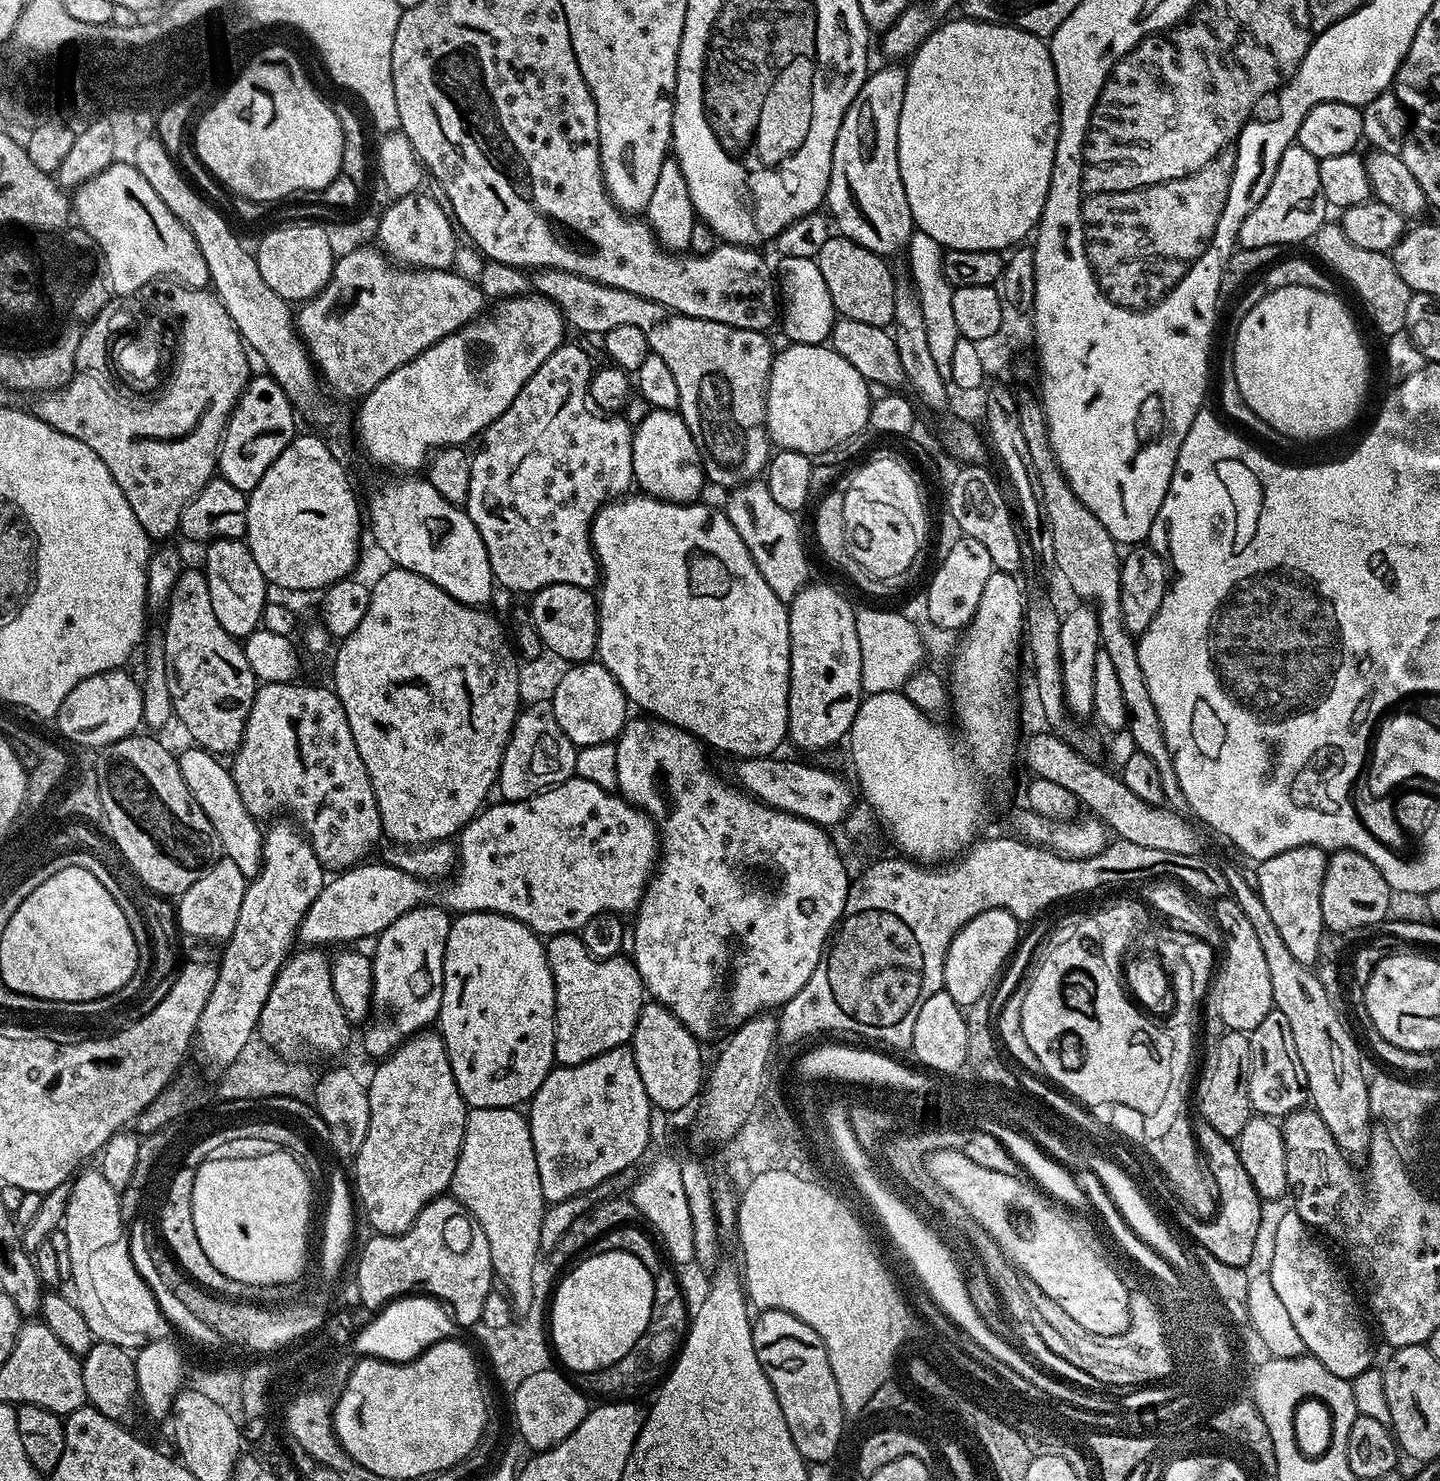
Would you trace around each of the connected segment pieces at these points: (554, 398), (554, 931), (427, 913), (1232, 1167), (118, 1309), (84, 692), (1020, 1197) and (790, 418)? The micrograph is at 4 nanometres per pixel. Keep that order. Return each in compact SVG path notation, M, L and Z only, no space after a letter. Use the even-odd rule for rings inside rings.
M579 343L561 344L538 370L534 370L511 406L484 429L484 445L477 456L471 457L466 511L478 534L482 534L492 575L499 587L501 584L527 594L551 584L573 584L589 590L597 587L598 561L592 551L592 519L605 504L619 501L629 491L627 488L633 487L634 428L620 414L609 415L609 420L603 420L600 414L595 416L596 412L586 399L593 373L594 363Z
M579 778L567 780L564 784L556 784L552 788L545 788L543 792L532 796L528 800L514 800L499 802L493 808L485 807L471 820L458 836L458 871L455 873L456 885L452 888L452 908L456 914L465 912L497 912L503 916L512 916L521 920L525 926L541 937L557 936L560 932L575 933L584 928L590 918L599 912L614 912L617 914L631 913L640 903L647 884L650 869L658 856L658 828L655 823L641 809L631 805L623 796L610 794L602 790L602 786L594 786L594 782L586 782Z
M417 906L402 918L398 918L386 931L381 932L375 941L376 952L371 953L374 970L374 986L372 987L372 1013L367 1025L368 1033L364 1036L364 1048L375 1058L387 1058L417 1032L427 1029L428 1024L440 1015L442 990L444 989L444 955L446 954L446 938L450 934L452 920L449 913L440 908L423 908Z
M1201 1119L1195 1121L1194 1135L1199 1151L1206 1161L1206 1172L1214 1185L1218 1207L1215 1216L1197 1223L1200 1225L1195 1225L1191 1231L1196 1244L1218 1262L1245 1269L1259 1240L1262 1201L1254 1190L1254 1182L1250 1182L1250 1174L1246 1174L1246 1166L1242 1166L1242 1158L1237 1154L1233 1141L1218 1134L1218 1130L1210 1126L1210 1122Z
M92 1168L88 1172L81 1171L71 1181L66 1202L62 1230L66 1234L66 1242L70 1250L70 1283L76 1291L74 1303L79 1308L82 1317L86 1318L93 1337L99 1343L113 1344L116 1348L139 1350L156 1340L165 1339L169 1335L170 1325L164 1312L158 1306L150 1286L138 1274L132 1261L129 1233L126 1231L126 1221L120 1213L121 1193L106 1182L99 1170Z
M127 671L99 672L74 686L56 711L54 723L64 740L82 746L114 744L133 735L143 721L141 685L127 676Z
M951 1147L944 1149L940 1153L937 1151L929 1159L928 1168L933 1178L935 1178L950 1195L962 1204L965 1211L968 1212L970 1217L979 1222L982 1229L988 1232L992 1241L995 1241L997 1248L1000 1248L1001 1251L1008 1256L1010 1261L1015 1264L1024 1275L1028 1276L1029 1279L1036 1283L1046 1295L1055 1300L1055 1302L1058 1302L1058 1304L1062 1306L1062 1309L1066 1310L1067 1314L1070 1314L1072 1318L1076 1319L1078 1316L1116 1316L1116 1308L1127 1308L1124 1312L1120 1312L1120 1316L1124 1316L1121 1325L1128 1326L1130 1324L1131 1316L1130 1310L1128 1309L1129 1290L1123 1285L1122 1278L1118 1276L1114 1268L1111 1268L1107 1264L1105 1257L1101 1255L1100 1252L1099 1254L1096 1253L1095 1250L1088 1245L1087 1238L1079 1232L1081 1229L1077 1227L1077 1225L1071 1224L1070 1221L1068 1221L1068 1218L1062 1218L1061 1215L1049 1205L1049 1203L1045 1203L1045 1198L1042 1198L1042 1194L1037 1194L1031 1189L1030 1185L1028 1185L1027 1179L1021 1178L1020 1176L1002 1174L996 1170L984 1171L983 1168L977 1168L974 1164L968 1163L968 1160L965 1160L963 1156L959 1156L955 1152L955 1149L952 1149Z
M789 343L772 357L772 368L768 371L768 418L766 427L771 443L785 452L801 452L807 456L822 453L832 447L847 444L853 436L868 427L868 409L870 407L870 385L868 381L842 358L830 346L824 344Z

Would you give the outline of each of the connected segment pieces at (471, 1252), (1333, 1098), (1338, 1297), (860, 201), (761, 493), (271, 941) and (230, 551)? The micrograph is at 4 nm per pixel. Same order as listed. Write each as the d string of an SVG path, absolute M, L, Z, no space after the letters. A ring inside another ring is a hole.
M445 1194L439 1200L431 1200L418 1214L418 1218L401 1236L369 1235L364 1249L356 1260L358 1285L361 1302L365 1309L380 1310L389 1301L399 1300L409 1294L427 1294L435 1297L450 1309L452 1318L461 1329L468 1330L480 1320L482 1306L488 1293L492 1291L492 1263L490 1262L490 1242L482 1234L482 1226L472 1219L460 1201Z
M1225 865L1223 869L1231 897L1242 907L1242 912L1249 919L1250 926L1261 943L1262 954L1269 967L1273 1007L1289 1020L1294 1046L1297 1047L1302 1070L1306 1072L1309 1101L1326 1122L1327 1129L1340 1149L1350 1156L1363 1151L1365 1153L1372 1141L1368 1124L1372 1120L1372 1113L1369 1108L1369 1081L1367 1075L1364 1076L1358 1044L1340 1018L1335 1001L1330 999L1318 981L1315 971L1309 965L1298 962L1287 949L1278 926L1267 913L1260 893L1250 889L1245 883L1240 866Z
M1295 1210L1280 1212L1276 1218L1278 1230L1273 1238L1272 1265L1268 1270L1274 1291L1290 1313L1294 1327L1298 1329L1298 1338L1302 1338L1304 1343L1305 1353L1322 1362L1330 1374L1351 1382L1374 1364L1372 1344L1360 1321L1360 1312L1347 1286L1340 1281L1335 1266L1308 1237L1310 1232L1303 1218Z
M903 67L880 68L877 72L875 69L869 75L842 118L830 162L826 208L835 227L840 227L839 235L849 236L882 257L899 248L901 251L914 231L910 202L906 202L898 166L898 118L902 114L907 77Z
M759 479L749 480L733 488L736 489L728 496L726 511L734 530L738 530L738 538L746 542L746 550L750 550L770 590L774 590L780 600L791 602L810 580L808 556L804 553L803 542L800 541L797 517L782 510L782 506L778 506L778 502L774 502L774 497L770 495L767 483Z
M278 824L270 830L267 829L264 837L264 862L255 880L247 885L241 910L238 913L237 925L234 927L232 936L229 936L223 945L225 946L224 957L218 960L214 990L210 990L210 998L202 1010L202 1018L196 1027L198 1048L200 1044L201 1050L210 1059L217 1060L220 1066L227 1066L234 1062L242 1048L257 1035L257 1024L267 996L270 994L272 983L275 982L280 969L293 951L292 939L294 941L297 939L300 923L326 883L324 865L314 854L307 839L295 827L293 828L288 824Z
M243 539L214 540L207 548L202 571L210 586L210 603L214 605L214 614L218 622L222 622L222 630L226 630L226 634L247 638L261 627L270 585L262 570L258 570L258 562L254 562L254 554L250 554Z

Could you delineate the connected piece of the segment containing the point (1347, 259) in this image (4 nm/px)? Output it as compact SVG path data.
M1326 222L1318 229L1314 237L1315 244L1316 252L1320 255L1319 263L1337 277L1340 275L1356 291L1357 298L1364 303L1364 308L1368 311L1373 326L1381 332L1381 337L1387 338L1405 331L1406 310L1410 307L1413 291L1410 286L1406 286L1406 282L1402 282L1402 274L1398 274L1388 252L1362 250L1362 246L1354 246L1354 242L1346 238L1336 222Z

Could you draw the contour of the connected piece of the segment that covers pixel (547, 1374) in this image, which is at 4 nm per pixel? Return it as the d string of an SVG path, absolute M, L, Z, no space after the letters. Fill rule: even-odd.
M555 1367L541 1370L527 1378L511 1393L512 1412L516 1415L516 1428L520 1436L533 1449L533 1453L547 1452L555 1444L561 1444L581 1422L587 1418L590 1403Z

